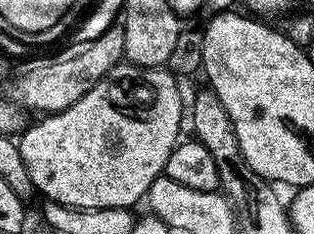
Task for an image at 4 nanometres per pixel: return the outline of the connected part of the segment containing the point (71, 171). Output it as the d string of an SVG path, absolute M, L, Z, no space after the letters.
M121 64L109 77L94 84L78 104L70 104L70 108L62 112L41 117L41 122L33 121L18 138L33 187L39 193L41 190L47 201L60 202L74 209L134 207L139 198L141 201L147 195L150 184L163 175L170 152L181 141L180 125L186 122L186 102L180 99L176 82L177 75L167 68Z

